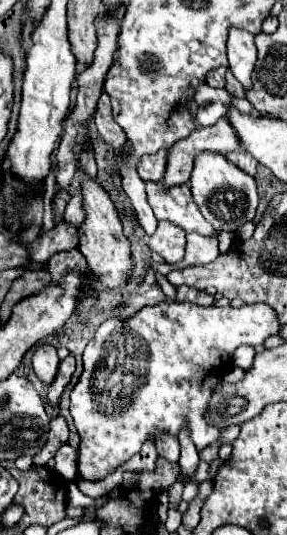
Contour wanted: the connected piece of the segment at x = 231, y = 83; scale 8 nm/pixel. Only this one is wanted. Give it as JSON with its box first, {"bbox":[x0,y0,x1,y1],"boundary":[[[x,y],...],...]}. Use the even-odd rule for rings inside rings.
{"bbox":[226,70,244,98],"boundary":[[[228,70],[226,72],[226,90],[230,92],[230,94],[234,94],[234,96],[238,96],[238,98],[244,98],[244,88],[242,88],[242,84],[238,84],[238,80],[234,78],[234,74]]]}

